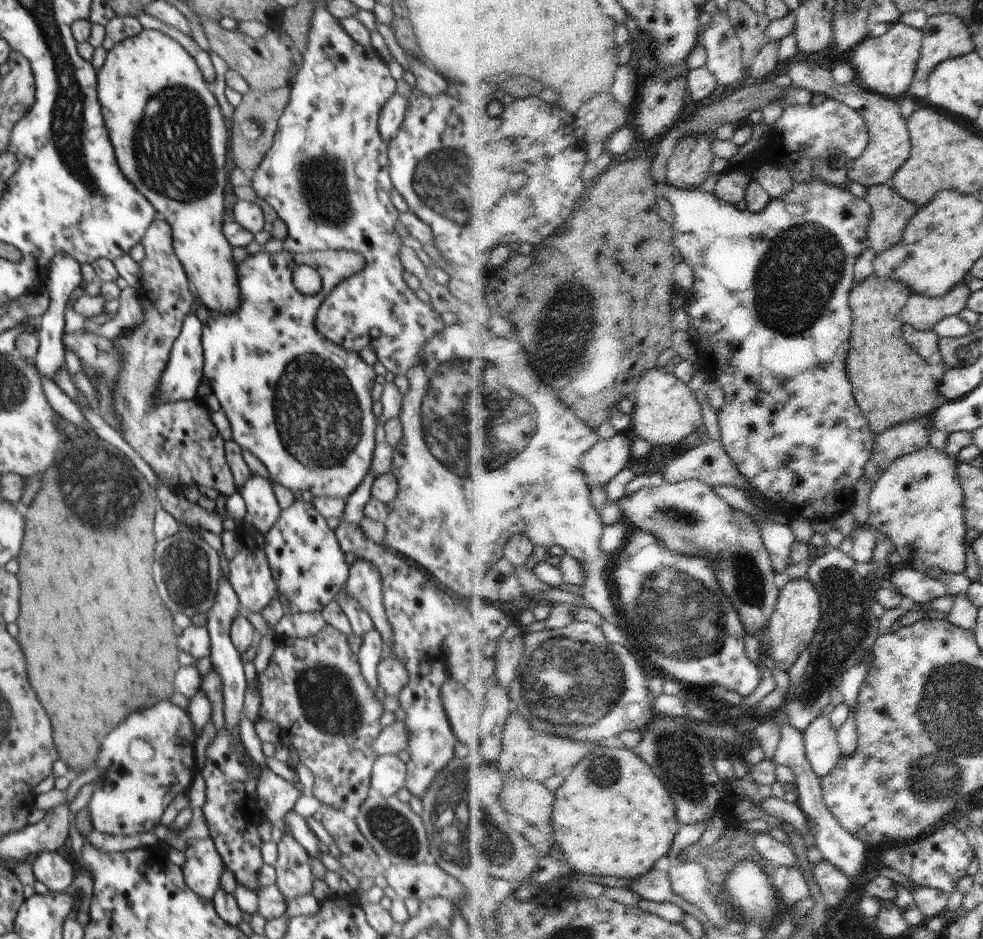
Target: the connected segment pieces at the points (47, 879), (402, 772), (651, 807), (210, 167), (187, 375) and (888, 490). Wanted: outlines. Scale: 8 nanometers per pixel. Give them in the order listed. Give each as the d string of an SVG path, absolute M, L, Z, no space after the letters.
M57 851L42 852L30 863L34 878L50 891L66 891L76 876L72 864Z
M379 755L372 768L370 785L386 798L397 796L406 786L406 764L398 755Z
M598 748L567 775L564 786L556 793L552 832L555 841L566 854L570 866L579 874L602 878L614 876L630 881L642 878L654 871L658 860L672 850L683 825L678 818L677 801L674 800L670 789L666 788L665 781L654 772L649 761L630 748Z
M144 29L109 50L104 65L97 72L98 100L122 174L170 224L174 252L182 262L190 285L196 288L198 298L212 313L234 314L240 308L238 268L233 247L222 232L224 189L229 182L226 146L230 129L194 56L168 34Z
M190 313L182 322L182 332L174 340L169 359L158 382L160 402L182 402L197 398L198 386L204 377L204 348L202 348L202 322Z
M926 446L900 460L896 460L875 484L871 502L872 522L880 534L889 536L898 547L902 561L923 573L928 568L941 568L947 573L964 573L966 570L966 518L964 518L964 492L956 476L959 461L945 450Z

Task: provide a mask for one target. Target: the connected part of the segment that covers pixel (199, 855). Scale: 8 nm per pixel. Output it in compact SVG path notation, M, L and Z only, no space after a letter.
M210 836L204 840L188 840L185 848L182 874L186 886L203 899L211 900L220 888L220 876L225 870L224 862Z

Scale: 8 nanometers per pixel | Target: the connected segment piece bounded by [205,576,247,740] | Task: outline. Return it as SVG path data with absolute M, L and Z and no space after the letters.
M224 576L218 580L218 590L216 590L216 602L214 606L208 610L208 624L206 628L209 632L211 640L211 657L212 665L216 674L222 680L222 698L224 698L224 722L226 722L226 730L230 732L230 736L234 736L234 740L239 738L238 724L242 715L242 704L244 704L244 691L247 688L246 677L244 676L244 665L241 662L240 654L234 648L230 638L230 629L234 618L238 618L240 614L240 600L236 596L236 592L232 588L230 581Z

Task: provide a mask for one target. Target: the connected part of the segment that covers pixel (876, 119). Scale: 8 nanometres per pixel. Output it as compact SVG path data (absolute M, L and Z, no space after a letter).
M808 60L803 64L793 62L792 68L788 70L793 73L796 86L807 87L815 94L826 93L831 99L849 104L867 119L871 130L871 141L866 152L850 166L851 181L865 184L870 188L874 185L890 183L896 178L898 172L908 162L913 150L909 119L904 118L902 114L901 102L866 88L857 80L852 80L848 84L839 84L832 70L811 65Z

